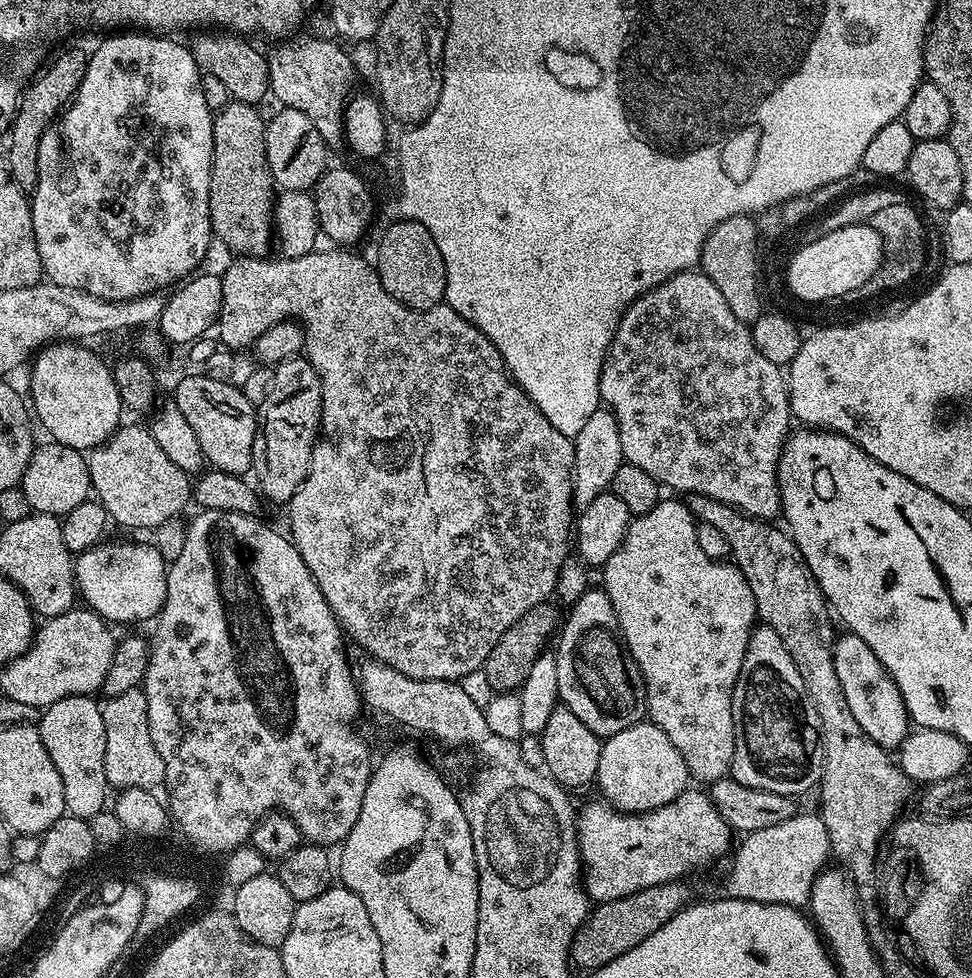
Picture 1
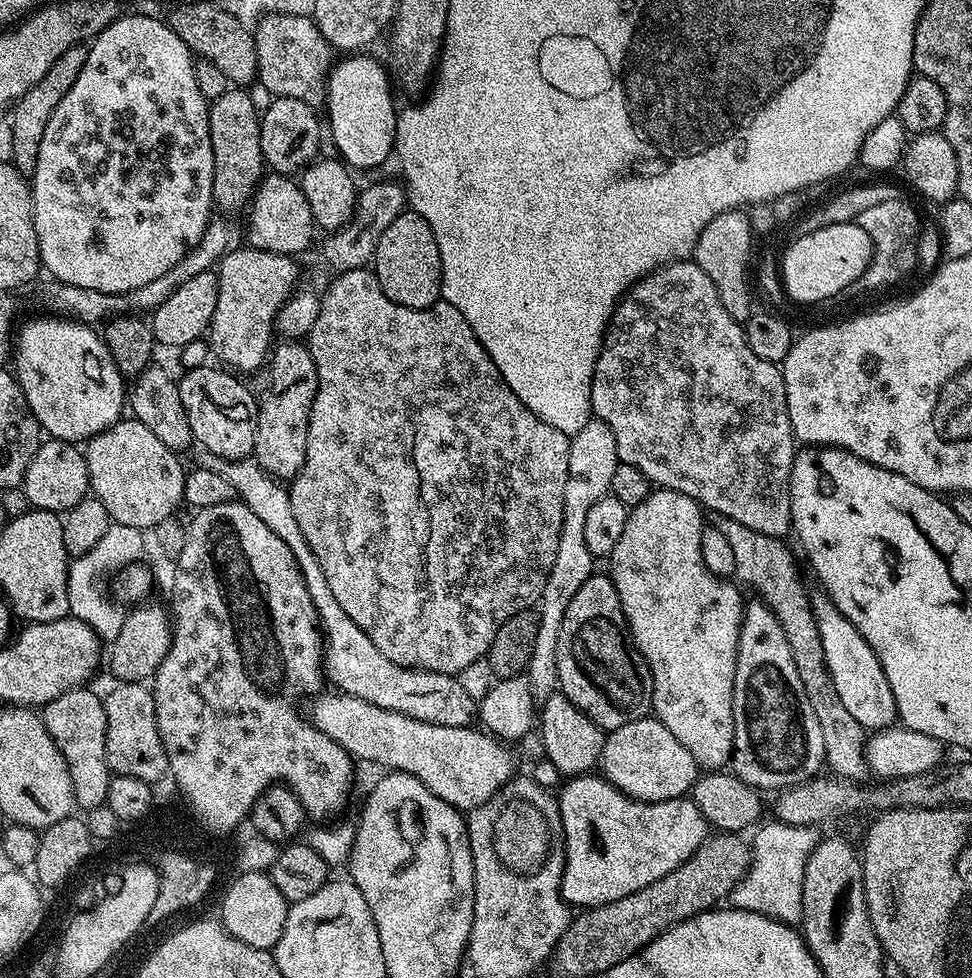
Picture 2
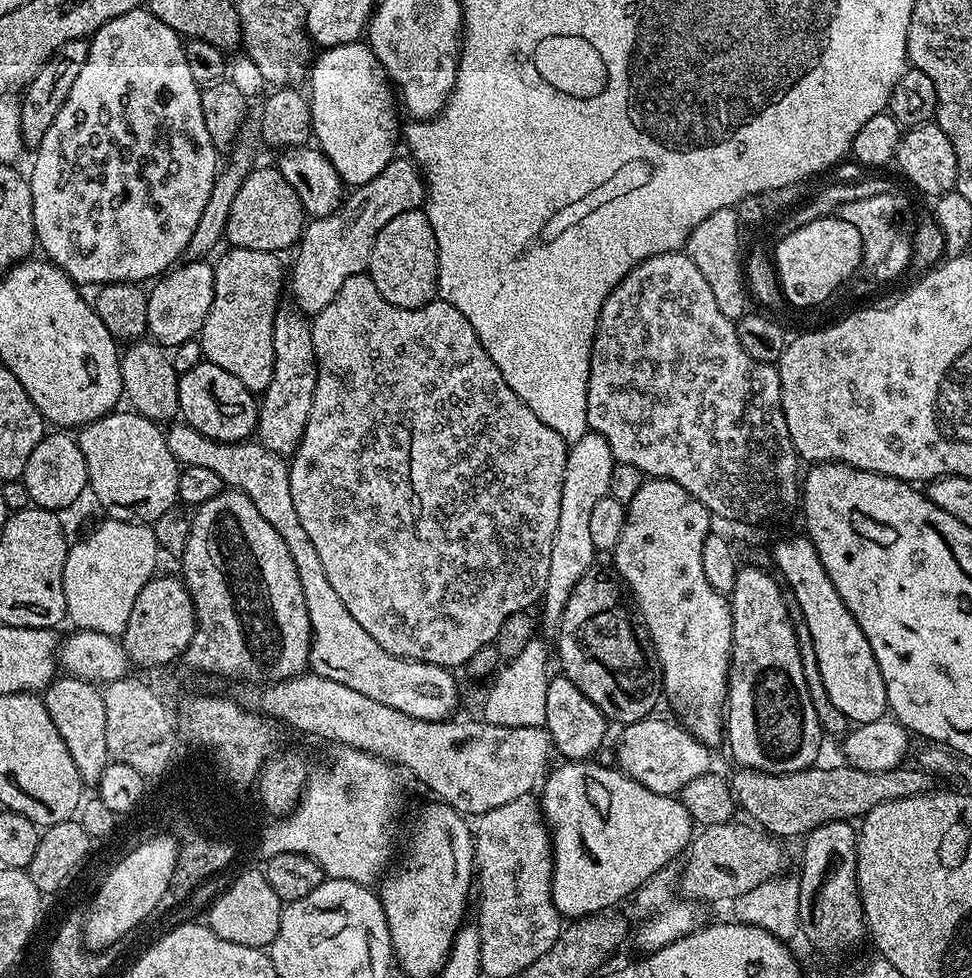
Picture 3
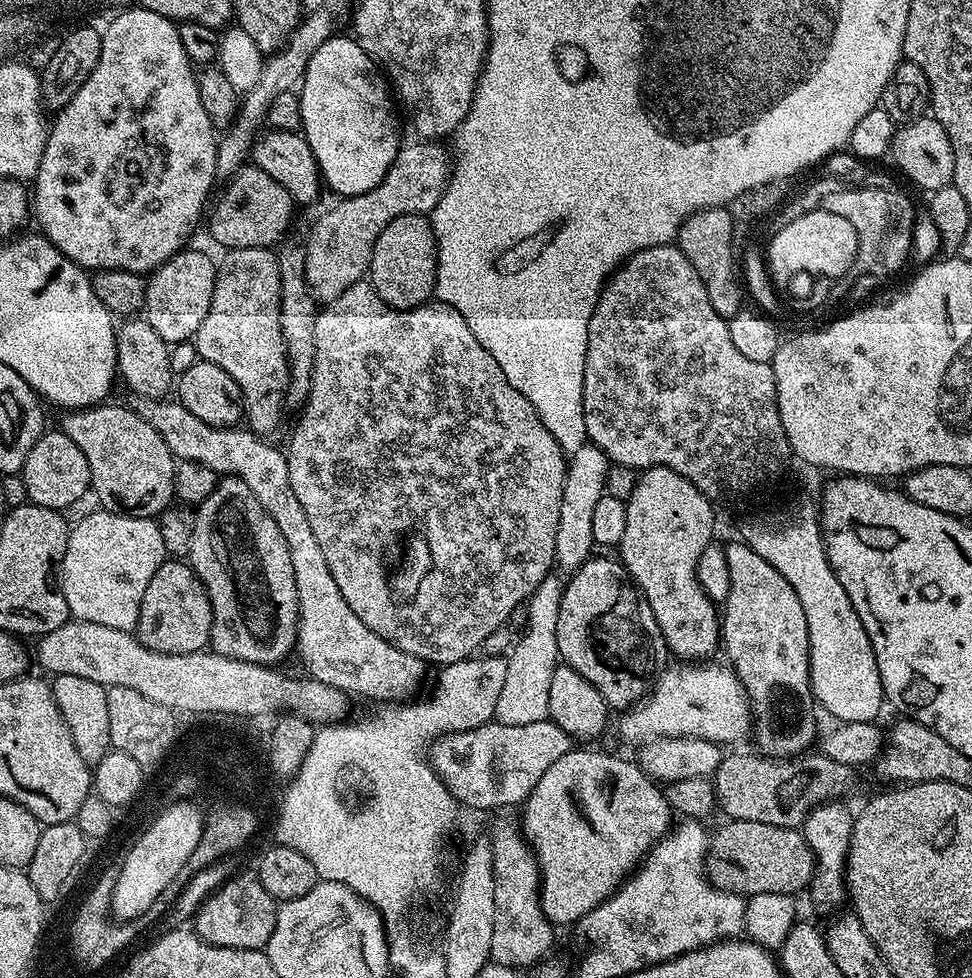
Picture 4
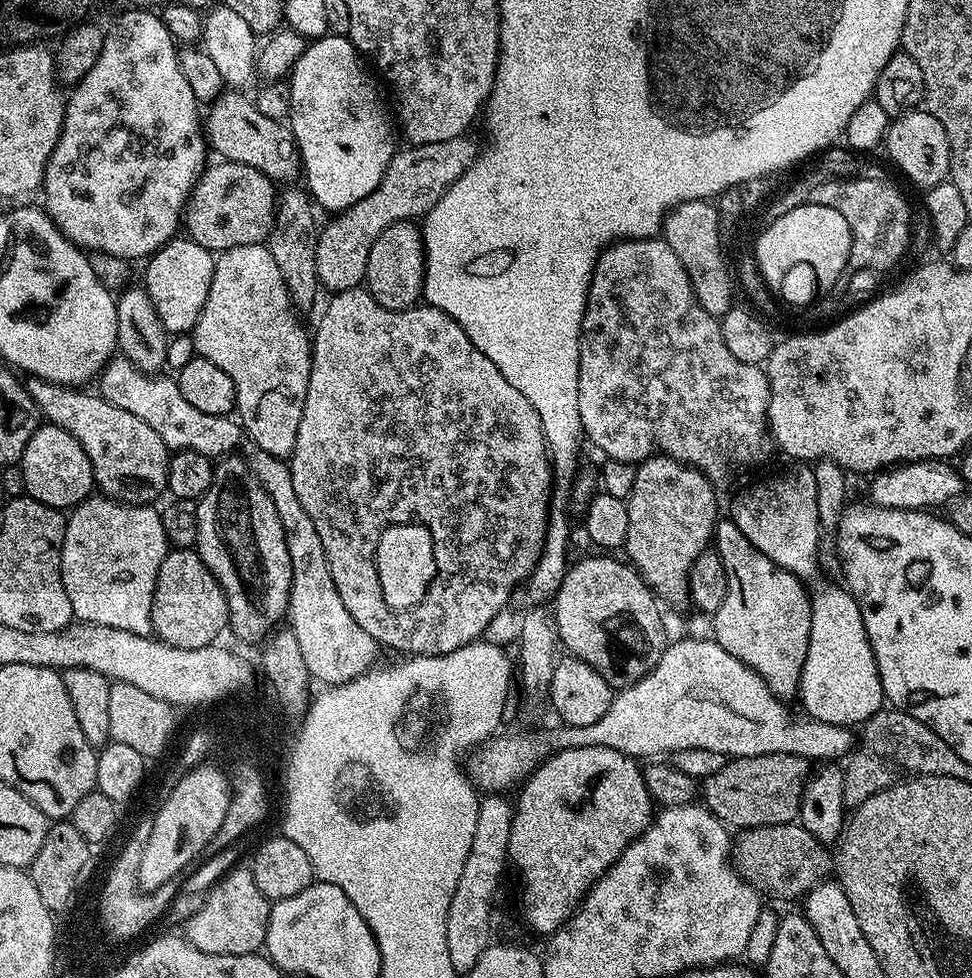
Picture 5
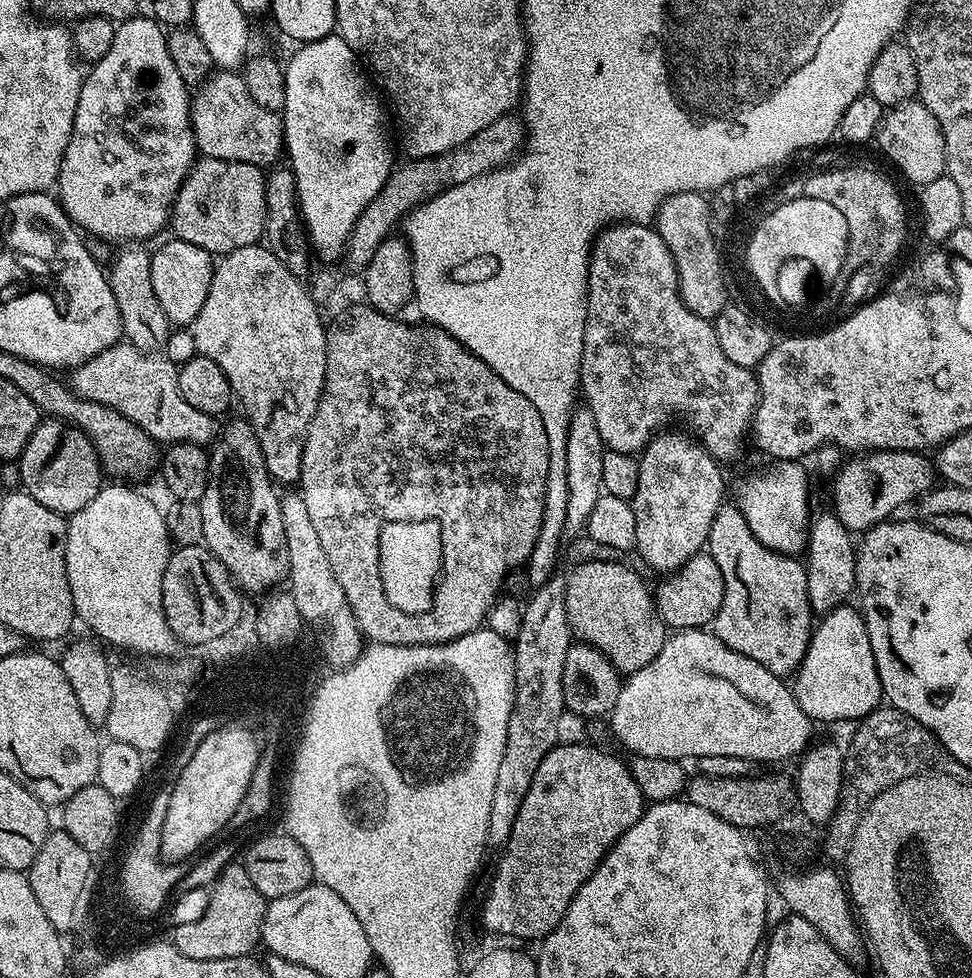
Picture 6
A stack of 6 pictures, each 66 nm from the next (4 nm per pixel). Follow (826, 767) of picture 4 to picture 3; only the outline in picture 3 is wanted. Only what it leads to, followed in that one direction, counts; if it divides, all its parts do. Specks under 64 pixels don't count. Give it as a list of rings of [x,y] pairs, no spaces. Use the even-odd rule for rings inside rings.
[[[841,764],[832,768],[813,766],[786,775],[740,768],[729,779],[733,801],[744,808],[747,816],[763,830],[777,838],[801,837],[818,825],[832,820],[856,820],[862,818],[874,806],[884,801],[896,801],[931,791],[936,778],[927,769],[916,766],[897,767],[893,770],[868,772]]]

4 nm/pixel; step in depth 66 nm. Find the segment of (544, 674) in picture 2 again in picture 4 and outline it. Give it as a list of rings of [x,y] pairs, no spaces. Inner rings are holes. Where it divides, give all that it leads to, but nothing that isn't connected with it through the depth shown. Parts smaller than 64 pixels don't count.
[[[591,442],[583,444],[578,451],[567,457],[564,470],[564,489],[562,490],[562,514],[558,514],[558,538],[556,539],[556,564],[558,568],[561,568],[561,570],[559,569],[561,573],[577,572],[593,555],[594,526],[591,521],[594,519],[594,505],[598,502],[598,498],[602,498],[606,494],[604,487],[606,486],[609,463],[608,455]]]

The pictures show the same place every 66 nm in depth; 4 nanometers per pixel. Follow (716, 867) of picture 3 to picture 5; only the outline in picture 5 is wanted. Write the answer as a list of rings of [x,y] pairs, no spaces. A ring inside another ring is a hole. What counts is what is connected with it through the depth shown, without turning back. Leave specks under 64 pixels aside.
[[[798,822],[784,825],[766,825],[761,828],[749,828],[735,837],[730,859],[737,874],[751,884],[757,892],[772,896],[781,896],[784,900],[802,898],[816,884],[825,879],[824,876],[833,871],[834,856],[826,849],[825,841],[814,838],[810,830],[806,830]]]

